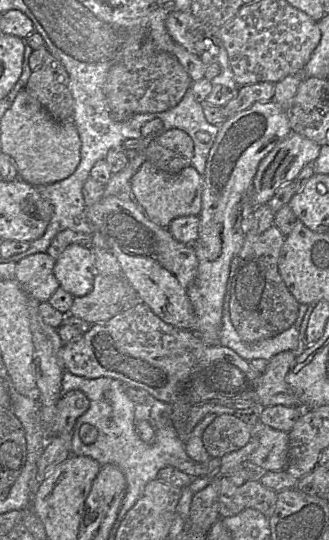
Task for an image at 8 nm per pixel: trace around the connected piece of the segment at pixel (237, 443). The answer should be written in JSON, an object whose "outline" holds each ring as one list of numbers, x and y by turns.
{"outline":[[223,413,204,430,203,443,211,457,221,458,244,447,253,437,253,428,240,418]]}

